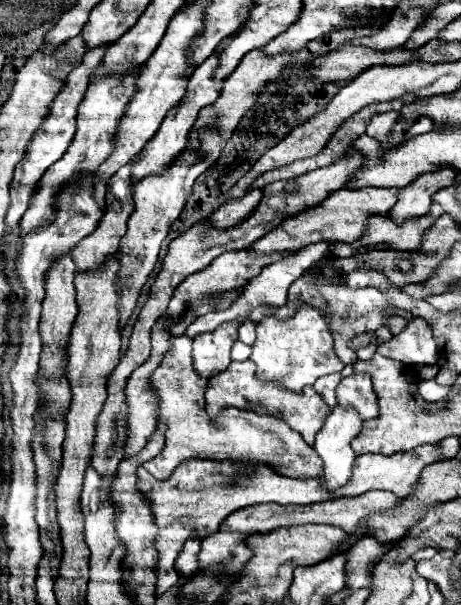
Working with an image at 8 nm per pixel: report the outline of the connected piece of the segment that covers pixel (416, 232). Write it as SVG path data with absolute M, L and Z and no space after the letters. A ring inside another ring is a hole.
M432 204L426 216L406 220L404 224L396 224L388 214L370 214L368 228L358 238L358 242L334 242L330 244L330 250L334 256L354 256L366 250L416 250L422 242L422 234L426 232L426 228L434 224L442 212L442 206Z

